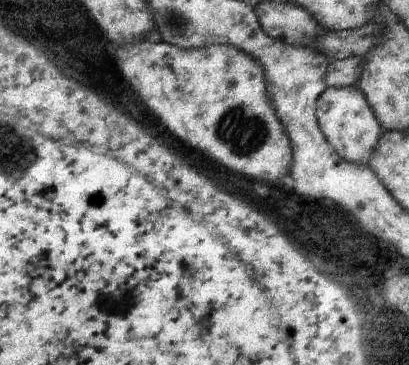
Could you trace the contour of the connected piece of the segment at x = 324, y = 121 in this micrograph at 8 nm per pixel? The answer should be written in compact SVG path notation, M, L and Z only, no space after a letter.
M357 86L326 87L317 100L316 116L320 130L342 159L357 165L368 165L372 151L384 131L364 93Z

